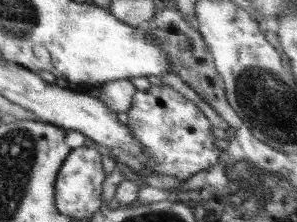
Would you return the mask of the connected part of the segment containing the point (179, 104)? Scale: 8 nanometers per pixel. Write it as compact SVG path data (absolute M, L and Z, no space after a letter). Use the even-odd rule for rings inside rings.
M162 82L161 86L152 85L148 91L137 91L133 96L132 107L126 111L127 127L133 132L134 138L140 141L142 150L146 153L146 164L151 171L157 171L169 177L177 177L179 181L187 181L195 173L208 169L211 165L220 163L220 153L223 149L213 144L215 136L211 132L214 128L205 114L191 101L177 93L175 89Z

